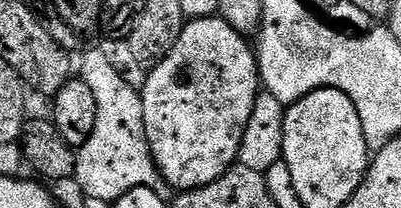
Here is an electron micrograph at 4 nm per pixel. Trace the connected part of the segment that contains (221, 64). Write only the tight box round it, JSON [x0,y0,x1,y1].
[141,16,261,190]

